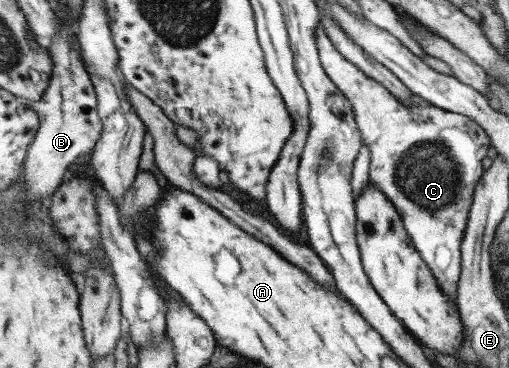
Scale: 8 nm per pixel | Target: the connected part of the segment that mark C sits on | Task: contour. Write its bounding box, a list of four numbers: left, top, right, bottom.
[317,24,490,303]

